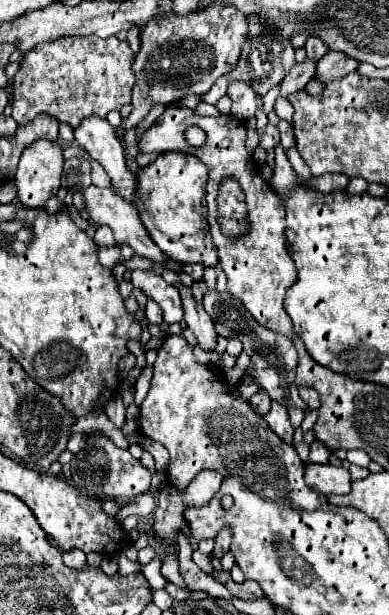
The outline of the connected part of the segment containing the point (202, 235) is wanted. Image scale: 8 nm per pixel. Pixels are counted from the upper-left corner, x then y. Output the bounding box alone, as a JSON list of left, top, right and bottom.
[135,152,219,266]

